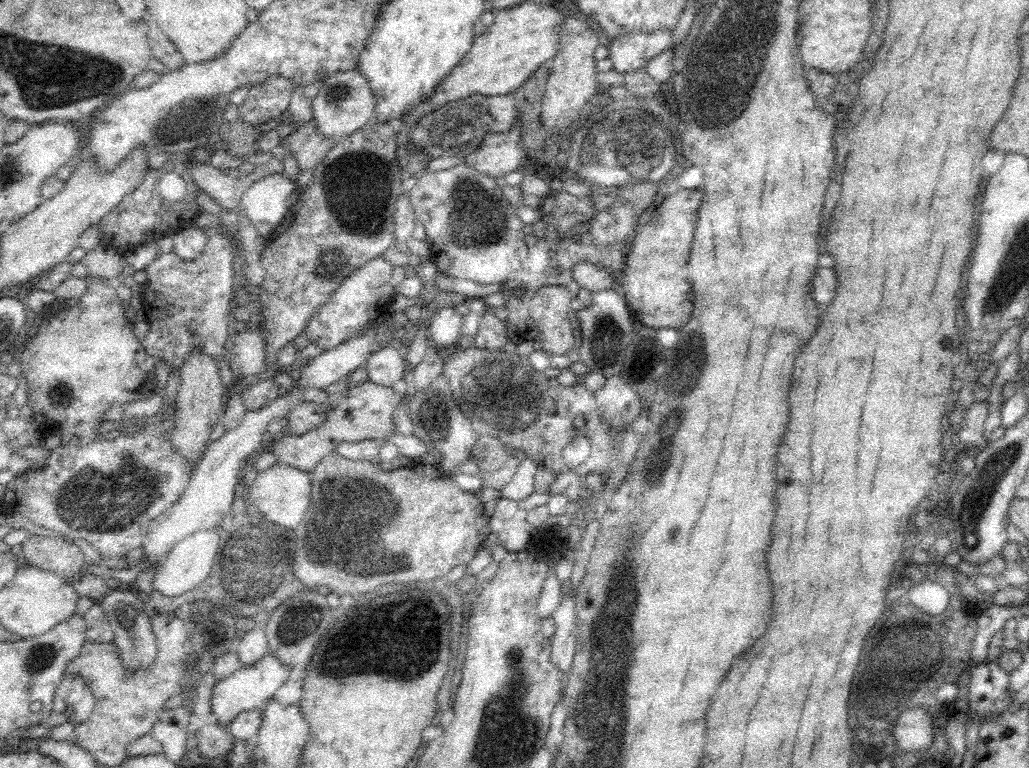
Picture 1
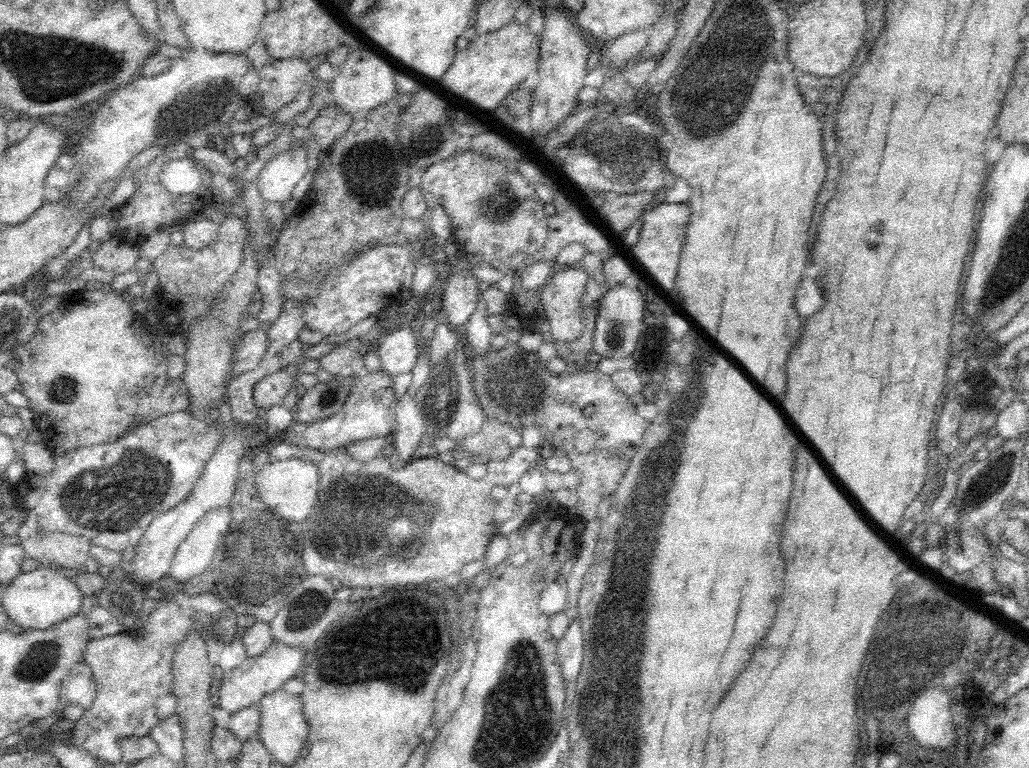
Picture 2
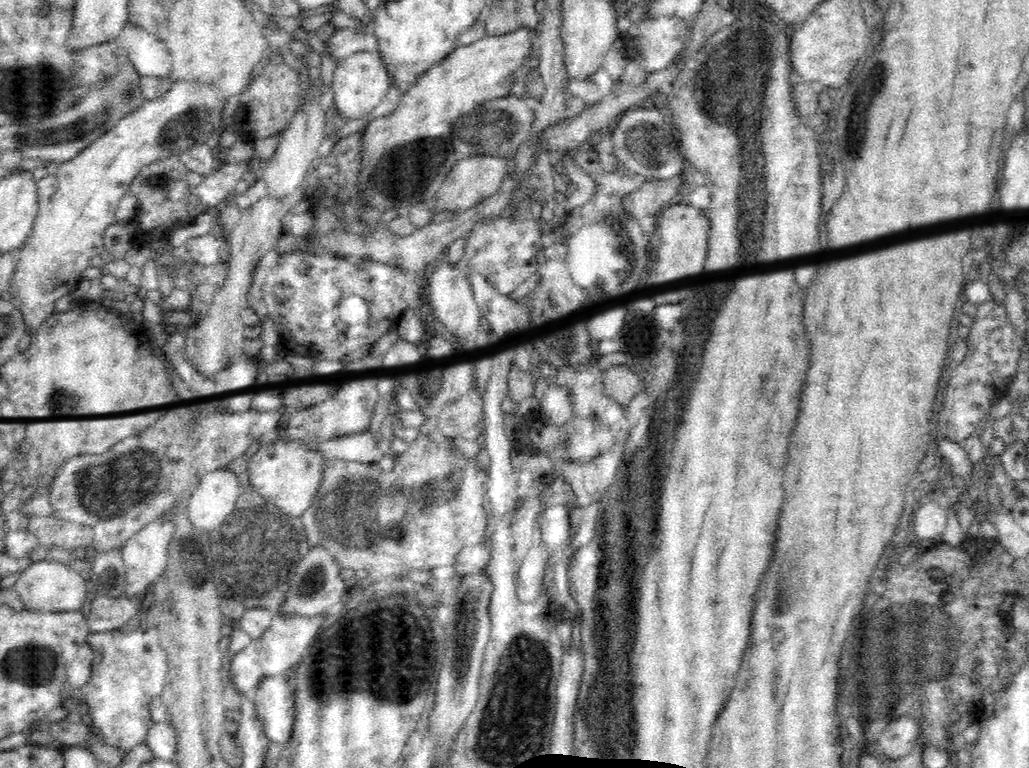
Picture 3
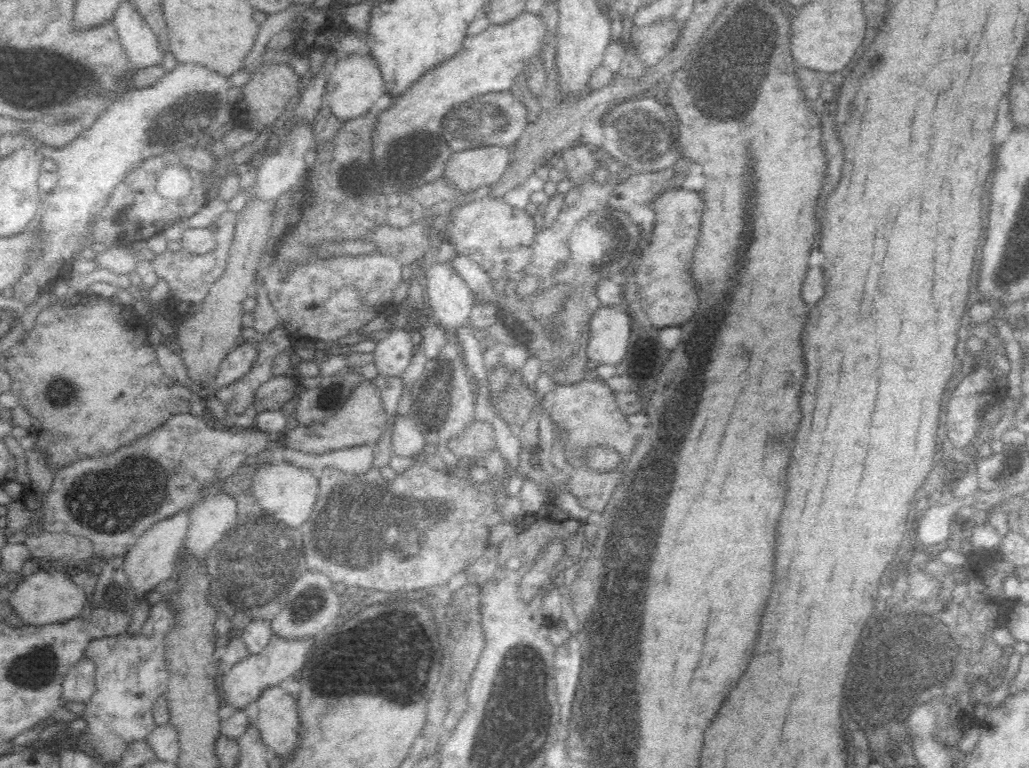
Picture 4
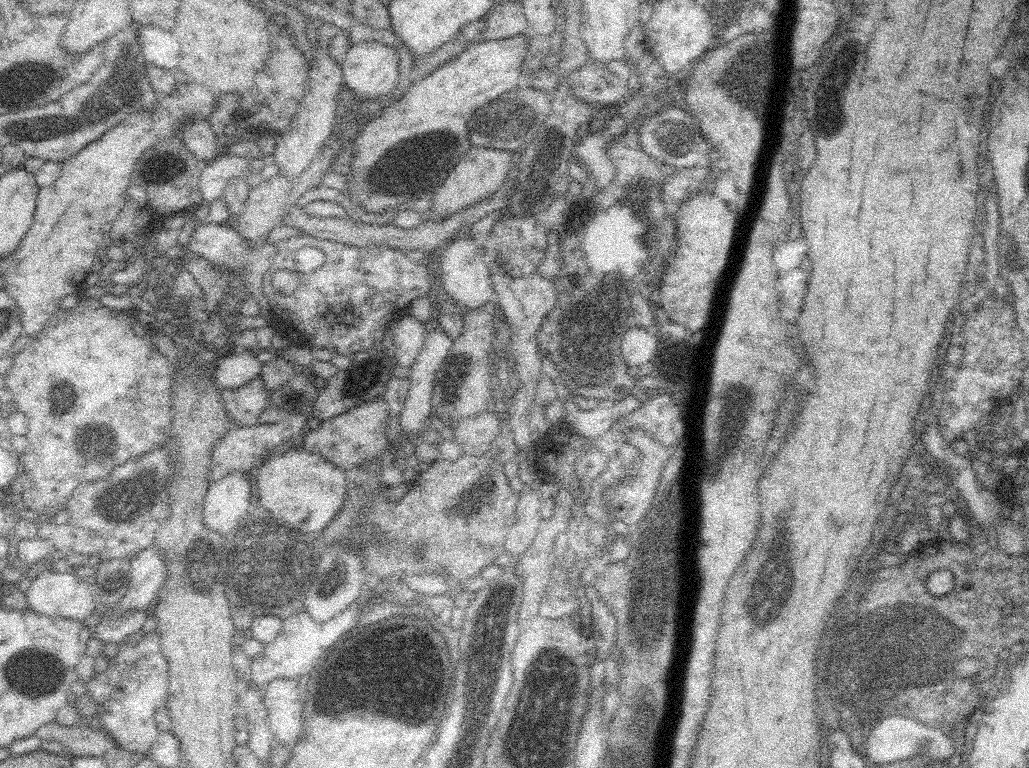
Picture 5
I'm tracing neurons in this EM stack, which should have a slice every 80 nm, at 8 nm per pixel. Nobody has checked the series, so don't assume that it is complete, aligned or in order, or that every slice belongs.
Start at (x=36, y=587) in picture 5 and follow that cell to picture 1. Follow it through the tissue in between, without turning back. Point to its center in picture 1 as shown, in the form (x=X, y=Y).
(x=35, y=600)

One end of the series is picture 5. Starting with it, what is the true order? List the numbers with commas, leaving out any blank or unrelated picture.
5, 3, 4, 2, 1

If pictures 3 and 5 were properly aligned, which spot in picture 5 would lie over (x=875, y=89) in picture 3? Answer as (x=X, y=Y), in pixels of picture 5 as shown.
(x=848, y=69)

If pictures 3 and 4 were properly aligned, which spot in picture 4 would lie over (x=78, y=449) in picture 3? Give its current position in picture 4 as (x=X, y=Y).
(x=80, y=461)

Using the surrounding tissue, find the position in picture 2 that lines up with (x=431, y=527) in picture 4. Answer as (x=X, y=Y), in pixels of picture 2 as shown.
(x=436, y=521)

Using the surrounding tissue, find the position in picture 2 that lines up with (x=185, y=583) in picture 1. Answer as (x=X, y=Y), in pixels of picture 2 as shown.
(x=188, y=580)

